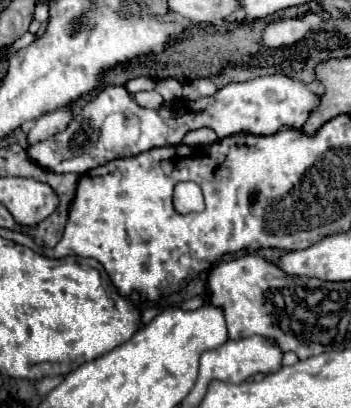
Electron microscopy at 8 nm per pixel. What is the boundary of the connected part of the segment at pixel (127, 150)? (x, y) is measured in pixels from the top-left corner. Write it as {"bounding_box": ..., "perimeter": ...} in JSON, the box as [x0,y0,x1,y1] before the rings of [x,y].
{"bounding_box":[27,74,319,174],"perimeter":[[[275,74],[249,82],[227,84],[211,96],[203,96],[199,100],[179,100],[177,104],[165,104],[159,110],[141,108],[123,86],[107,86],[93,100],[89,100],[77,116],[73,116],[63,132],[51,136],[45,142],[29,146],[27,154],[39,166],[53,172],[83,174],[115,158],[137,156],[145,150],[167,144],[177,146],[187,132],[197,128],[211,128],[219,138],[233,136],[237,132],[275,134],[281,126],[301,130],[317,104],[319,96],[307,90],[303,82]]]}

